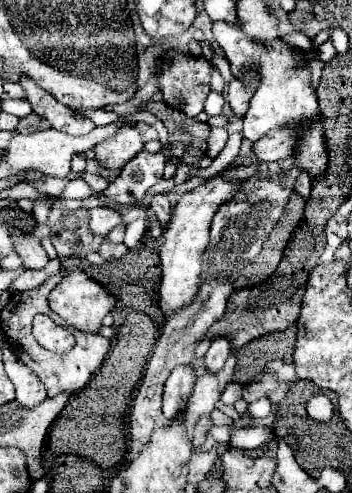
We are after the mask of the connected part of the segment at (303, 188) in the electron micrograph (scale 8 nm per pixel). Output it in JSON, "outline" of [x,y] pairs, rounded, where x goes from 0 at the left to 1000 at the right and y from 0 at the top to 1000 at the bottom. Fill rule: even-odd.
{"outline":[[[866,349],[844,357],[844,365],[838,365],[838,389],[866,398],[866,402],[878,398],[878,389],[884,389],[884,365],[878,365],[878,357],[866,357]]]}

